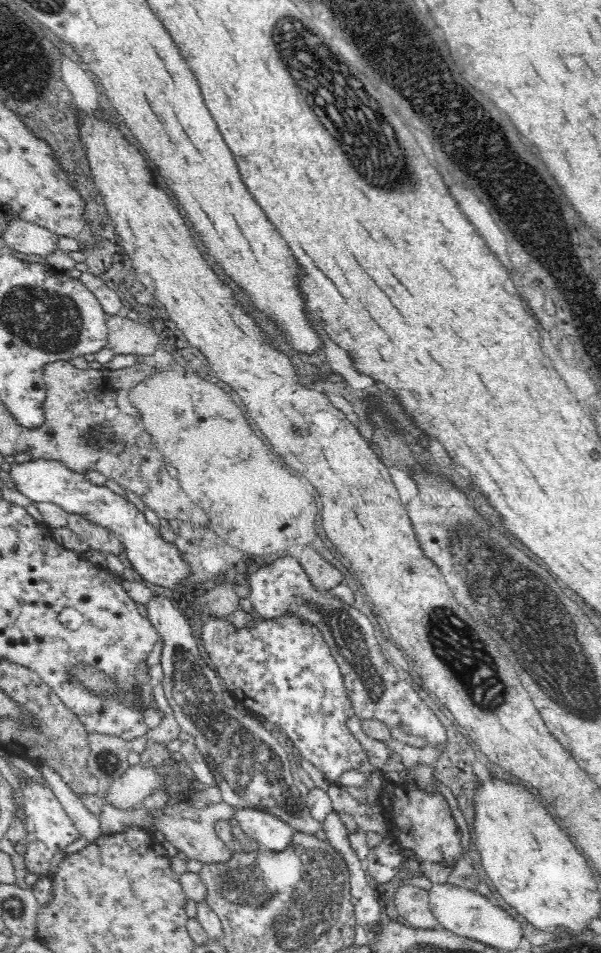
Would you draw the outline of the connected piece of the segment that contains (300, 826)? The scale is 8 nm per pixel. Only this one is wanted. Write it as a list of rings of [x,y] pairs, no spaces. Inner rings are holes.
[[[152,595],[146,606],[148,619],[156,627],[158,637],[162,637],[163,640],[160,658],[163,679],[160,683],[163,686],[165,697],[172,707],[174,718],[180,724],[181,731],[192,737],[192,742],[197,746],[198,751],[211,769],[216,783],[215,786],[218,786],[222,792],[223,802],[235,808],[268,811],[292,825],[295,832],[315,835],[318,830],[322,829],[322,823],[312,818],[306,798],[302,797],[295,787],[294,768],[289,764],[286,766],[282,762],[282,760],[286,760],[288,754],[271,734],[275,726],[266,720],[261,726],[254,715],[243,715],[235,708],[226,706],[222,699],[222,680],[208,667],[208,664],[200,655],[198,647],[196,647],[198,646],[197,639],[194,637],[192,628],[188,625],[184,615],[172,605],[168,598],[164,595]]]

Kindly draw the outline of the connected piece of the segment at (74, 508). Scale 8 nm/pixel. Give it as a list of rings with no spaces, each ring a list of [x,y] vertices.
[[[32,459],[25,463],[13,463],[9,480],[13,482],[18,491],[35,503],[51,502],[63,508],[69,514],[79,514],[94,524],[108,528],[120,539],[121,550],[127,554],[132,564],[143,579],[164,586],[172,590],[186,586],[182,582],[191,575],[191,568],[183,559],[181,552],[173,543],[168,543],[144,518],[144,513],[136,509],[126,497],[114,493],[104,485],[96,485],[88,481],[84,474],[70,470],[59,460]]]

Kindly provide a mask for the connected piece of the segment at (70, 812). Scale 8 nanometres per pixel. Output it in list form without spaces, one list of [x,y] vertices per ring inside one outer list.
[[[34,764],[34,766],[37,766],[37,769],[43,773],[51,790],[61,803],[62,809],[72,819],[76,830],[90,842],[98,838],[101,835],[98,816],[82,804],[81,798],[76,796],[60,779],[58,773],[52,771],[48,765]]]

